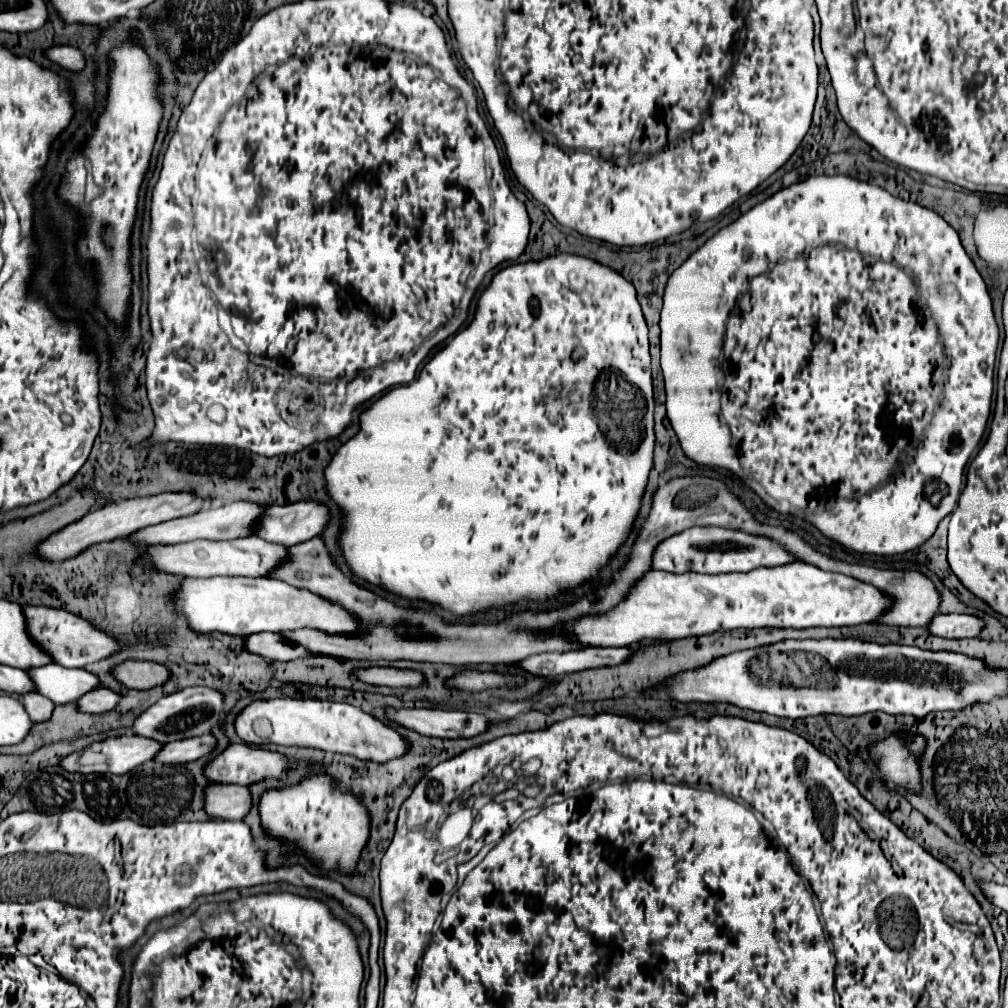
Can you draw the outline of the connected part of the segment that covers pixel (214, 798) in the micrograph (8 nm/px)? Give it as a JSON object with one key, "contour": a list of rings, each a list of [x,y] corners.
{"contour":[[[208,784],[204,788],[204,812],[216,820],[242,820],[252,800],[246,786]]]}

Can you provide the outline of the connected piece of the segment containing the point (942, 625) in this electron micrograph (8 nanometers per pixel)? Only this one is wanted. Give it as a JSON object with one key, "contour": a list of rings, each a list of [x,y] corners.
{"contour":[[[938,614],[926,626],[934,636],[944,638],[974,638],[982,630],[982,622],[976,616],[966,614]]]}

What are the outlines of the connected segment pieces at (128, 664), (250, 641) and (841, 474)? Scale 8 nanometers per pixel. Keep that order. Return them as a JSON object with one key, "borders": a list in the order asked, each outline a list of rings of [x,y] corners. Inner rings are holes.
{"borders":[[[[124,660],[112,668],[112,676],[126,688],[148,690],[168,680],[168,668],[148,660]]],[[[272,632],[252,634],[252,636],[244,638],[244,648],[248,652],[260,654],[260,656],[264,656],[268,660],[280,660],[280,662],[296,660],[300,656],[308,656],[310,654],[306,648],[288,644],[284,638],[280,638],[280,634],[272,634]]],[[[836,174],[836,176],[810,176],[810,178],[802,180],[802,182],[796,182],[796,184],[788,186],[788,188],[782,188],[782,190],[776,192],[774,196],[770,196],[770,198],[766,198],[764,202],[760,202],[760,204],[756,204],[754,208],[750,208],[750,210],[748,210],[746,214],[742,214],[736,222],[728,224],[728,226],[722,228],[718,234],[714,234],[714,236],[712,236],[702,248],[698,248],[698,250],[680,266],[680,268],[676,268],[676,270],[672,272],[672,276],[668,278],[666,292],[663,294],[663,307],[660,314],[659,327],[661,330],[660,366],[663,372],[664,382],[666,382],[666,412],[668,412],[668,420],[670,420],[670,424],[672,424],[672,428],[674,428],[674,432],[676,432],[676,436],[678,436],[678,442],[680,442],[682,452],[684,452],[690,460],[694,460],[698,466],[724,468],[724,470],[734,473],[734,476],[738,476],[746,486],[762,498],[762,502],[764,502],[768,508],[772,508],[772,510],[776,510],[776,512],[780,512],[780,514],[790,514],[790,516],[794,516],[794,518],[802,518],[802,520],[810,522],[812,526],[816,526],[816,528],[822,532],[824,538],[828,538],[828,540],[832,540],[832,542],[840,544],[842,548],[846,548],[846,550],[850,550],[850,552],[856,552],[856,554],[894,556],[894,554],[904,554],[904,552],[910,552],[910,550],[914,550],[914,548],[920,548],[926,540],[932,538],[932,534],[936,532],[938,524],[954,510],[954,506],[956,506],[956,496],[960,496],[960,492],[962,492],[964,464],[968,464],[968,460],[972,458],[972,452],[978,448],[978,444],[980,444],[980,440],[982,440],[982,436],[984,436],[986,424],[988,424],[990,404],[992,404],[992,388],[994,388],[992,374],[994,374],[994,362],[996,362],[996,350],[998,350],[1000,332],[998,332],[998,324],[996,324],[996,318],[994,318],[994,312],[992,312],[992,300],[990,300],[990,294],[988,294],[988,290],[986,290],[986,284],[984,284],[980,272],[976,270],[974,262],[972,262],[970,256],[966,254],[964,246],[960,244],[958,232],[956,232],[940,214],[936,214],[936,212],[932,212],[932,210],[920,206],[918,202],[902,200],[900,196],[892,196],[888,190],[878,188],[876,184],[870,184],[870,182],[852,178],[852,176],[844,176],[844,174]],[[824,240],[840,240],[840,244],[824,244]],[[740,292],[744,292],[744,294],[750,292],[750,296],[752,296],[752,308],[750,308],[748,312],[742,310],[742,308],[738,306],[738,300],[742,298]],[[920,296],[924,296],[924,302],[932,308],[932,312],[934,312],[934,316],[936,316],[936,322],[934,322],[934,318],[932,318],[930,308],[928,308],[926,304],[920,302]],[[948,358],[950,358],[950,370],[948,370],[948,378],[946,378],[946,384],[944,384],[944,372],[946,372],[946,368],[948,368]],[[720,416],[724,418],[724,422],[728,424],[728,428],[730,428],[730,432],[732,432],[732,444],[728,444],[728,428],[724,426],[724,422],[720,420]],[[920,442],[922,442],[922,446],[920,446],[918,450],[910,450],[912,454],[908,456],[908,462],[904,462],[904,472],[900,472],[900,470],[902,470],[902,460],[904,460],[906,450],[908,450],[908,448],[916,448]],[[872,464],[876,464],[876,490],[872,490]]]]}

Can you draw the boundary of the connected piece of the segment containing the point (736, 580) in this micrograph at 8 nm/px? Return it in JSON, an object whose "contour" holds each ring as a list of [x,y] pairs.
{"contour":[[[792,562],[772,568],[754,568],[752,572],[728,572],[728,574],[672,574],[664,570],[654,570],[636,584],[630,592],[608,616],[598,618],[584,618],[576,624],[568,624],[566,632],[586,642],[590,646],[634,646],[642,638],[688,638],[688,636],[702,636],[714,634],[718,630],[734,630],[734,628],[810,628],[810,626],[856,626],[874,622],[890,604],[890,600],[880,594],[870,584],[854,580],[844,574],[824,572],[816,566],[804,562]]]}

